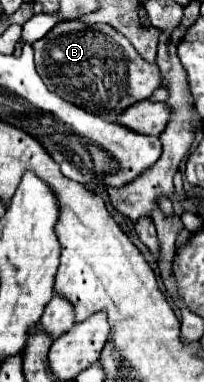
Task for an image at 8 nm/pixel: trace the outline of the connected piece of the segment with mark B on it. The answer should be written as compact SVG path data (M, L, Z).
M66 21L50 29L32 49L36 71L46 87L82 109L94 107L94 111L122 113L130 105L148 99L162 85L160 69L154 63L146 63L134 45L110 25Z

